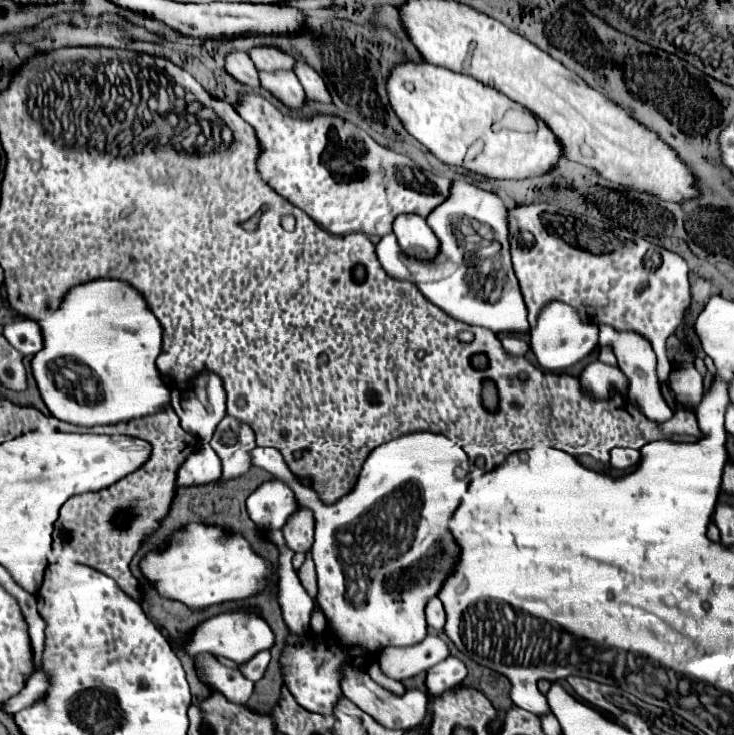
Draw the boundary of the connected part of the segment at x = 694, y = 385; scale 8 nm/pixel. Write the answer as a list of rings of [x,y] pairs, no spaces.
[[[674,360],[670,372],[670,388],[676,394],[678,404],[694,410],[704,396],[704,378],[696,370],[694,360]]]

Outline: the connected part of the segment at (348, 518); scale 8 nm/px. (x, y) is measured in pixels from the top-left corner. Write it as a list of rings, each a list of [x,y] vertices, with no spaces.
[[[410,432],[396,436],[370,452],[354,488],[338,502],[327,506],[322,504],[312,488],[302,485],[294,478],[294,474],[288,470],[282,456],[274,448],[256,446],[252,450],[252,464],[268,470],[272,476],[286,482],[295,493],[297,503],[314,510],[316,518],[316,536],[312,546],[318,574],[316,598],[310,598],[308,592],[302,588],[290,562],[294,552],[286,548],[282,532],[266,532],[268,540],[274,542],[280,550],[278,601],[286,624],[294,632],[302,634],[310,626],[312,612],[320,608],[328,622],[326,632],[332,632],[332,636],[336,636],[336,640],[340,640],[340,644],[344,644],[346,648],[360,648],[372,656],[388,646],[412,646],[424,640],[424,608],[430,598],[436,598],[440,594],[444,580],[448,580],[448,574],[456,572],[456,564],[460,560],[460,546],[450,532],[450,520],[460,506],[460,498],[456,498],[456,472],[470,468],[470,460],[460,444],[446,434],[436,432]]]

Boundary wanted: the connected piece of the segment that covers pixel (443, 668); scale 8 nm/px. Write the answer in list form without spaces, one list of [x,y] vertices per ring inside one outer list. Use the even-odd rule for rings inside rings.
[[[448,656],[440,664],[432,666],[426,676],[426,688],[430,696],[440,696],[442,692],[454,688],[466,676],[466,666],[458,664],[456,656]]]

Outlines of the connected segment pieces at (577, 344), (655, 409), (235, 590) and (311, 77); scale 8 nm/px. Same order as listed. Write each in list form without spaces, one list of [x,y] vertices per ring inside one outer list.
[[[558,300],[548,304],[548,308],[540,312],[536,330],[532,328],[530,336],[532,336],[530,348],[536,354],[540,366],[546,370],[564,370],[576,364],[578,360],[582,360],[584,356],[588,356],[598,346],[596,324],[588,324],[580,320],[580,316],[572,308],[568,308],[568,304],[560,304]]]
[[[600,326],[600,346],[608,346],[616,358],[618,358],[618,368],[628,376],[630,380],[630,390],[628,390],[628,400],[636,402],[636,406],[654,422],[664,422],[670,418],[670,406],[666,404],[660,382],[656,376],[656,356],[646,338],[634,332],[616,332],[610,326]]]
[[[190,524],[172,538],[166,550],[148,554],[142,560],[142,572],[156,592],[198,610],[210,604],[242,600],[264,590],[270,566],[252,552],[242,536],[228,536],[218,526]]]
[[[296,62],[296,76],[298,80],[304,84],[304,90],[308,94],[308,98],[312,100],[318,100],[322,104],[332,104],[332,96],[324,84],[324,80],[306,64],[306,62]]]

